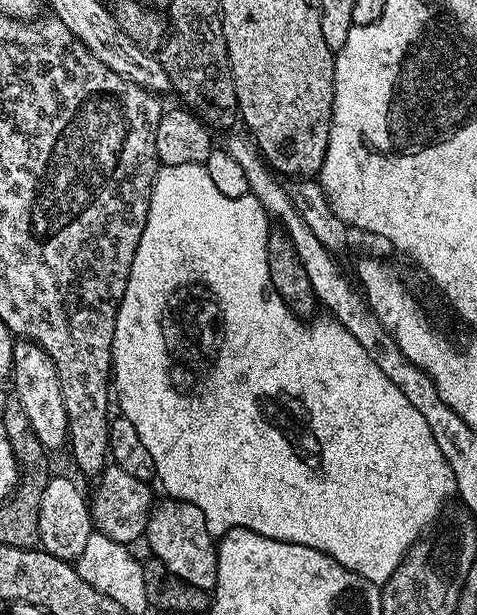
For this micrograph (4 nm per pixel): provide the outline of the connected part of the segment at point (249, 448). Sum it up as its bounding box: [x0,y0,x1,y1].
[112,164,454,586]

